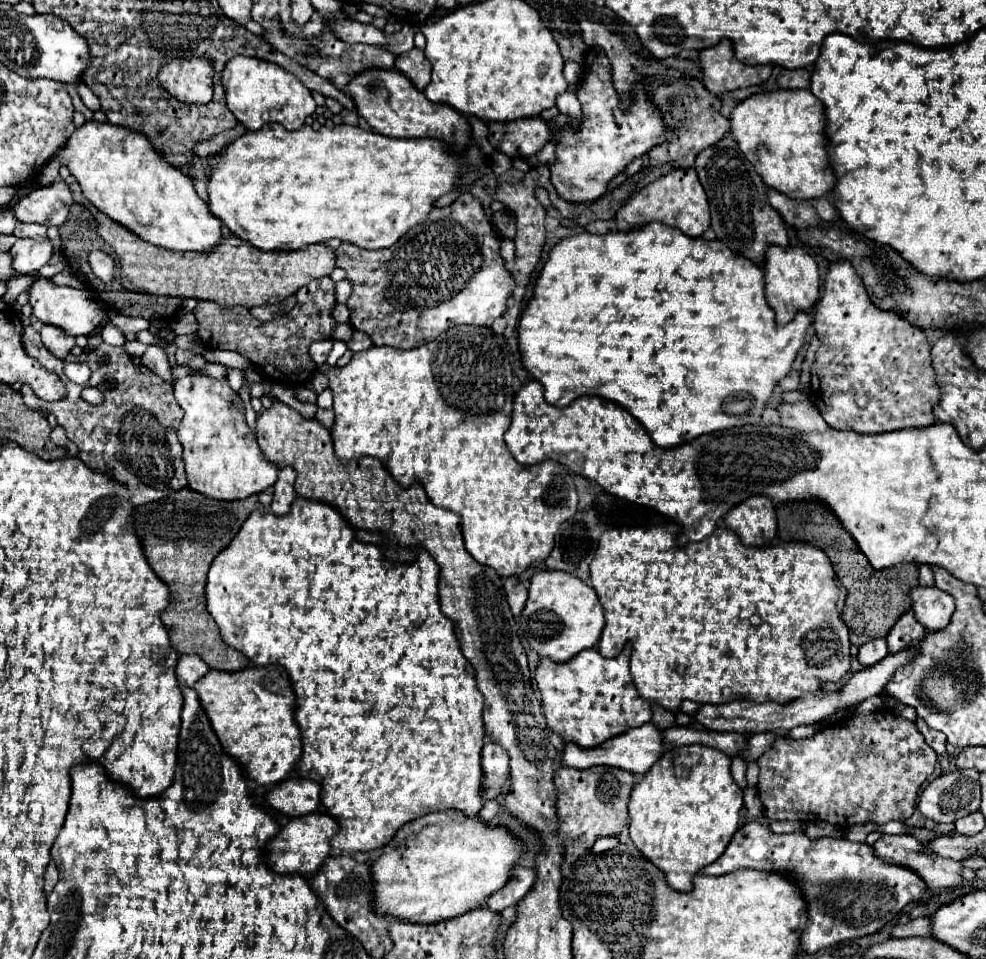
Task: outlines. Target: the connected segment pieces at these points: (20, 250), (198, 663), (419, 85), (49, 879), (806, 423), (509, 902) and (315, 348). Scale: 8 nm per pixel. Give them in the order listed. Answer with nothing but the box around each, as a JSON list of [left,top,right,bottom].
[[11,240,53,276],[175,656,209,686],[395,48,431,92],[45,860,59,894],[775,400,829,432],[487,866,535,912],[309,340,333,366]]

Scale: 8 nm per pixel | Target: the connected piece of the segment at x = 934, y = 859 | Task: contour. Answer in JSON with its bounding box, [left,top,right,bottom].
[871,834,963,890]

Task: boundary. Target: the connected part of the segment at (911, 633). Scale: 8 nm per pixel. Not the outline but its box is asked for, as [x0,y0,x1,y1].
[887,612,927,654]

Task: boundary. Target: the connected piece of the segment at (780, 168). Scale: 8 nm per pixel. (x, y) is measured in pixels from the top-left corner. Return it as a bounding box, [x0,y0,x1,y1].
[729,89,835,200]

